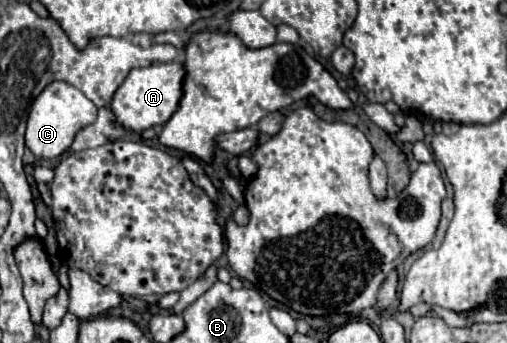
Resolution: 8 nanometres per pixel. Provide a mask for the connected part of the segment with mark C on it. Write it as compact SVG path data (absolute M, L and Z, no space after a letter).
M65 81L49 83L43 93L33 101L29 109L25 132L25 145L31 149L35 157L43 159L59 159L75 139L75 133L87 125L91 125L97 117L97 107L89 101L77 87Z

